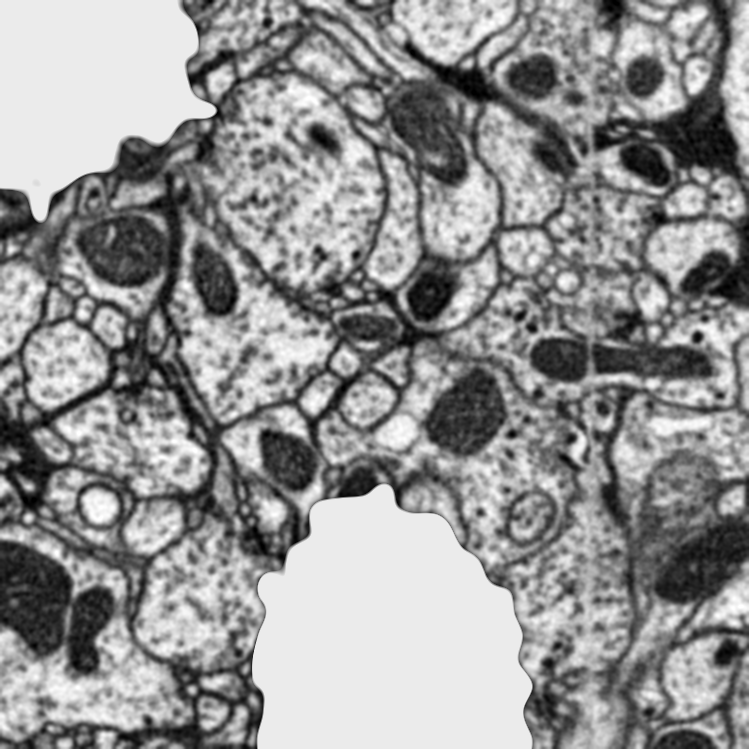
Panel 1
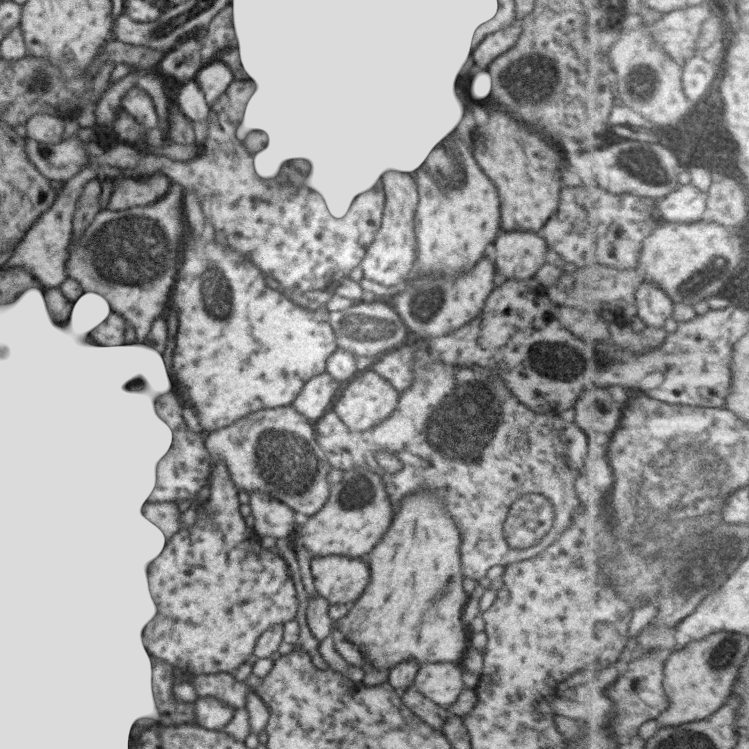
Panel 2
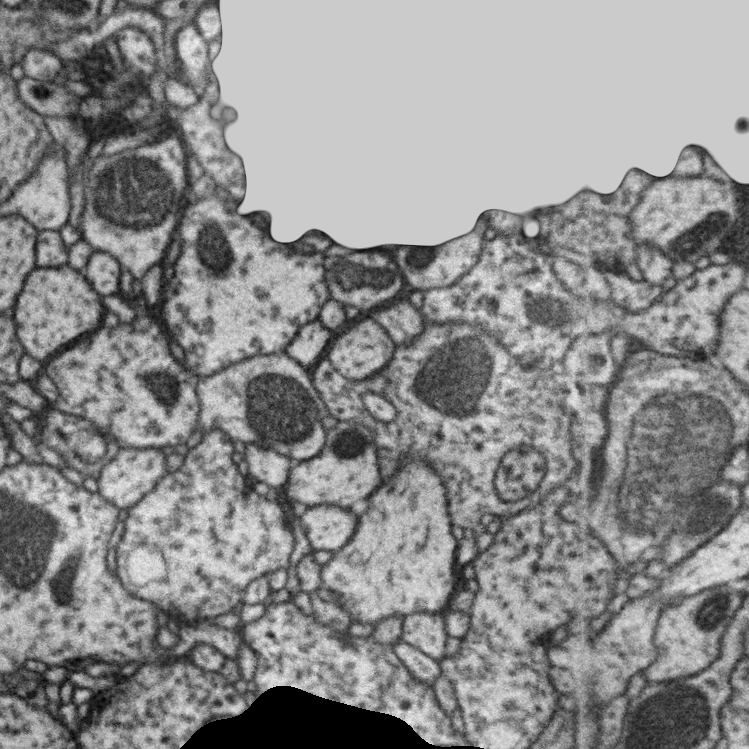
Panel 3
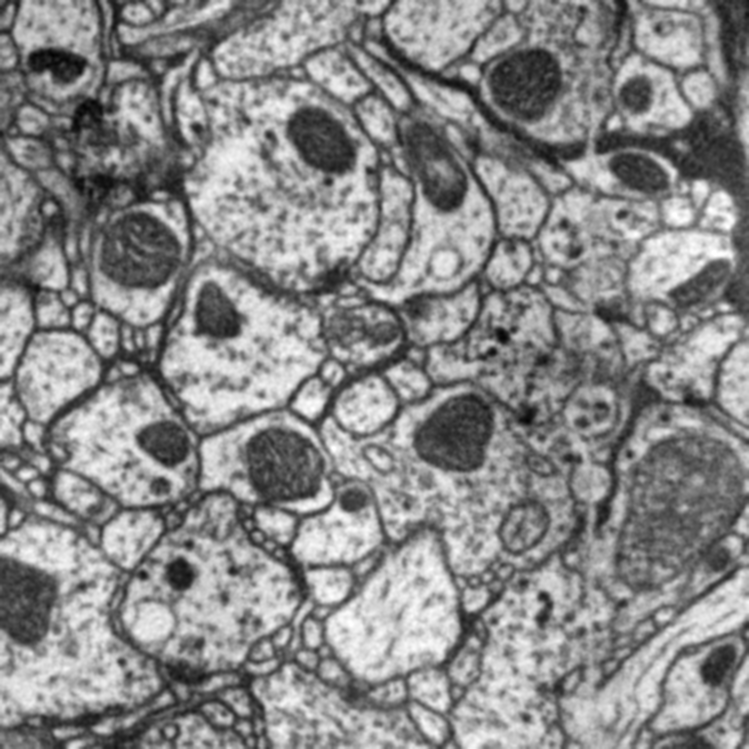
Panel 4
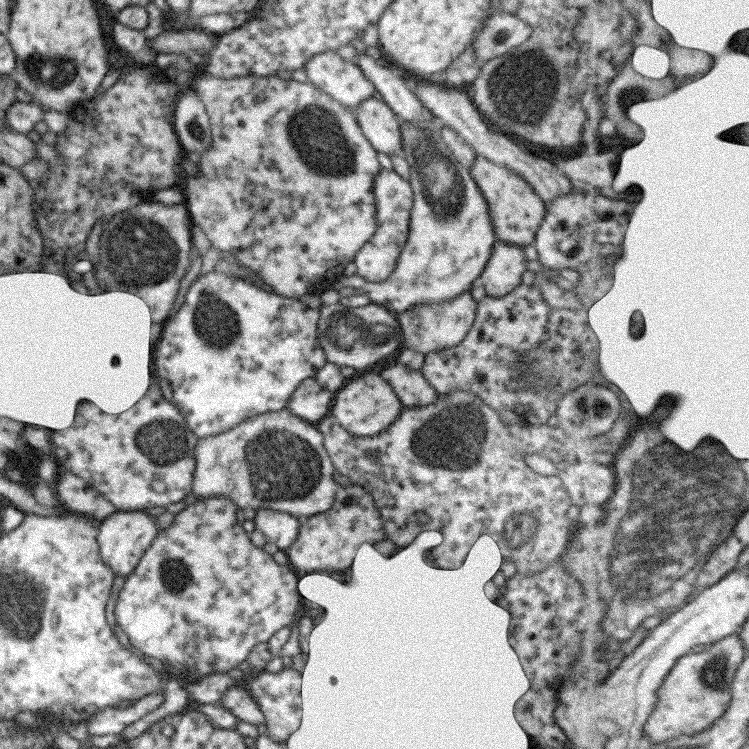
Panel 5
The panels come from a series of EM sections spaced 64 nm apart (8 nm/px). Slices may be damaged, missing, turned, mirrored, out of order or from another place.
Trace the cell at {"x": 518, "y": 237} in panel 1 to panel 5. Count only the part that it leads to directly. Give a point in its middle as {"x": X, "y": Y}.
{"x": 507, "y": 263}

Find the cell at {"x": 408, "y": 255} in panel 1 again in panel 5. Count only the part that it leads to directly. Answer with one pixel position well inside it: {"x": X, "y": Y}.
{"x": 375, "y": 261}

